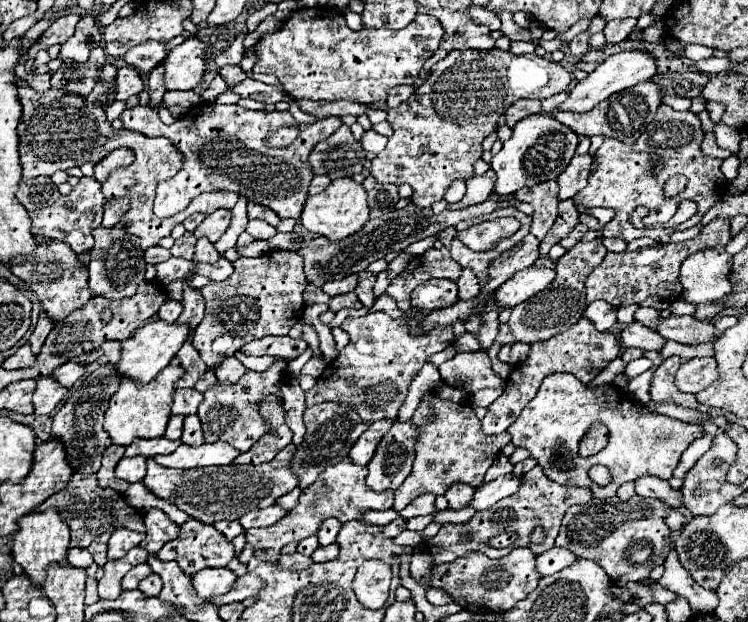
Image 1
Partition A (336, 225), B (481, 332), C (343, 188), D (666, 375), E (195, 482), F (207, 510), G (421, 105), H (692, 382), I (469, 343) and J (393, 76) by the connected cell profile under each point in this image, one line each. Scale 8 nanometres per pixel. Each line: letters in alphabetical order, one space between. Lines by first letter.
A C
B
D
E F
G
H
I
J

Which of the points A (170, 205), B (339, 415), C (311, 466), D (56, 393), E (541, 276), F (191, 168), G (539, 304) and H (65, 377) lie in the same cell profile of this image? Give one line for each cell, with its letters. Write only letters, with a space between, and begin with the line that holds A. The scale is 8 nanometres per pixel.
A F
B C
D
E
G
H

